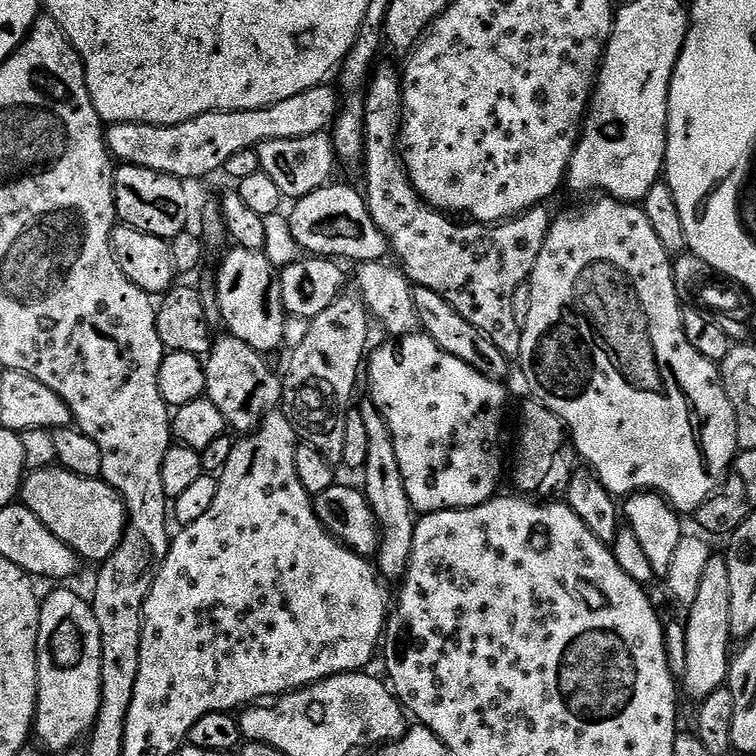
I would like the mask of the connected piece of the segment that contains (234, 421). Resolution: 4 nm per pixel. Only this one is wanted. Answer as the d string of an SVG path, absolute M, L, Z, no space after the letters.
M231 334L223 335L217 335L213 339L212 348L204 360L206 399L214 402L218 410L222 410L224 423L233 433L255 432L270 413L281 407L282 380L268 369L268 364L264 361L267 359L250 346L246 346L242 338Z

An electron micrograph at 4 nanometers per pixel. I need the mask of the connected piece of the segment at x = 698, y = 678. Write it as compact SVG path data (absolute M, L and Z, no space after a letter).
M713 554L710 562L706 562L706 570L702 573L702 582L698 594L694 598L694 606L686 609L688 621L684 624L684 680L682 676L682 692L693 702L710 698L714 690L725 687L728 682L728 666L730 663L730 646L733 645L730 634L730 573L723 555Z

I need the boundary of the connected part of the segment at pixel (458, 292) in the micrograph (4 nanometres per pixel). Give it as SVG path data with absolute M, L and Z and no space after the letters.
M392 64L375 65L371 73L370 83L367 85L364 102L364 184L362 191L364 201L368 204L370 218L382 230L388 240L389 249L400 259L399 267L403 275L415 286L426 286L426 290L434 290L441 298L446 298L474 330L482 330L498 350L510 362L515 361L520 355L522 346L521 317L514 302L514 294L525 287L532 279L532 271L538 262L538 254L542 254L542 242L546 242L546 234L550 230L554 219L553 213L547 212L547 207L530 208L513 220L505 220L498 224L477 224L475 222L460 222L455 224L455 219L449 218L445 213L431 208L422 197L412 189L408 174L402 167L398 141L400 138L400 115L402 114L402 92L400 81L402 72L399 67Z

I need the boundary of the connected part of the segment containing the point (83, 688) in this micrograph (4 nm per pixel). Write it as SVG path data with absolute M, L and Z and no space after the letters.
M68 586L57 588L60 588L57 592L45 595L40 601L34 736L40 739L39 747L45 753L64 754L77 747L96 725L102 702L102 634L91 603L71 592Z

